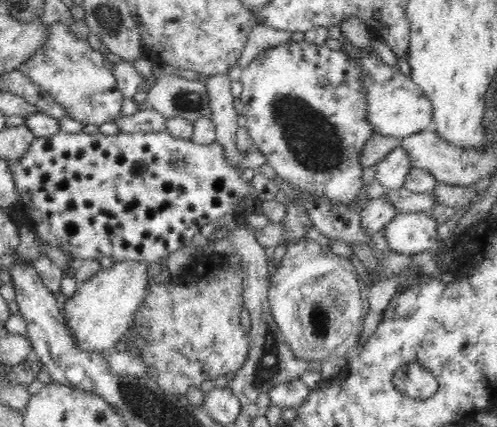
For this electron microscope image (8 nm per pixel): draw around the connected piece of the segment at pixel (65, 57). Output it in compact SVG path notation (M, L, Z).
M66 25L48 26L48 41L20 66L20 70L64 106L72 119L84 125L114 122L121 115L124 99L112 73L114 63L106 58L104 50L94 50L88 40L78 39Z

